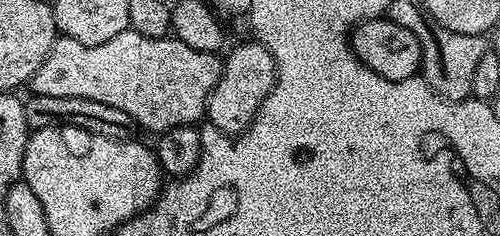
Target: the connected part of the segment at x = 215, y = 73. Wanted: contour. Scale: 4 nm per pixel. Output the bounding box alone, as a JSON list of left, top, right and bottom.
[28,28,222,135]

